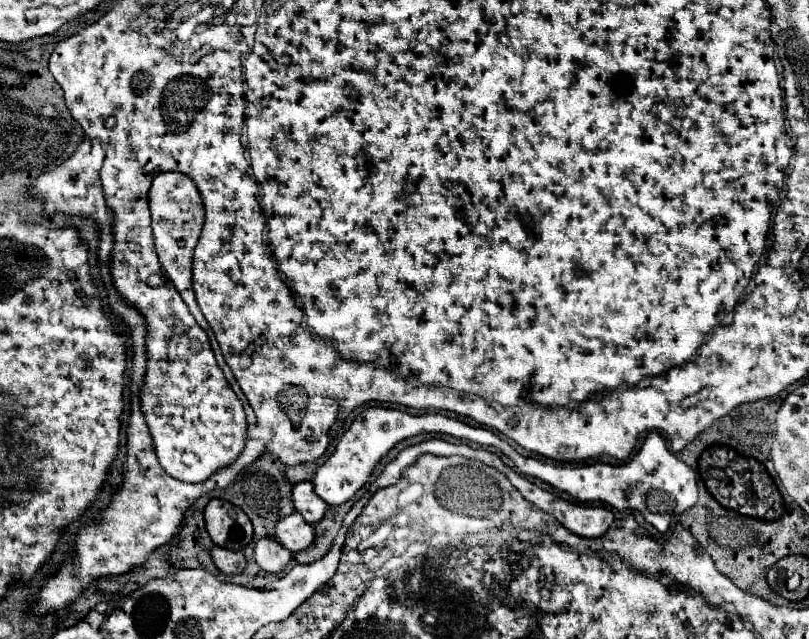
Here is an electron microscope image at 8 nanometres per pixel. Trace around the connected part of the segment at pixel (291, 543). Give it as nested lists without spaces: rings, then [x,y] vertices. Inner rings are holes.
[[[295,511],[289,517],[283,517],[275,525],[275,537],[279,539],[281,545],[285,545],[291,551],[303,551],[313,543],[315,529],[313,525],[305,523],[305,519]]]

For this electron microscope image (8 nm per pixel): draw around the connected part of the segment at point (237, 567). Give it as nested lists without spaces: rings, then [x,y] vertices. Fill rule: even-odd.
[[[213,545],[211,557],[213,557],[213,563],[217,565],[217,569],[223,571],[225,575],[241,573],[245,569],[245,557],[241,551],[225,551],[225,549]]]

